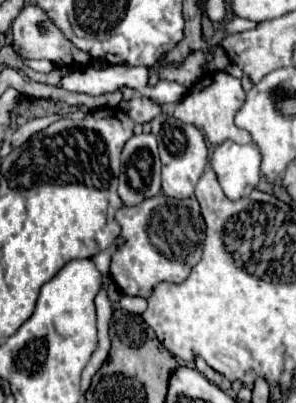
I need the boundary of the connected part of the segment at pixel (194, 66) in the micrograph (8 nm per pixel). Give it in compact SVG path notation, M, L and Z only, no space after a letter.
M193 52L181 66L165 66L159 74L161 80L175 80L179 84L183 84L185 88L191 88L195 84L195 80L203 74L203 64L205 60L209 60L209 54L203 52Z

